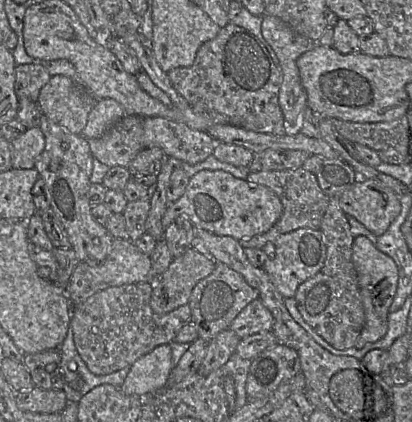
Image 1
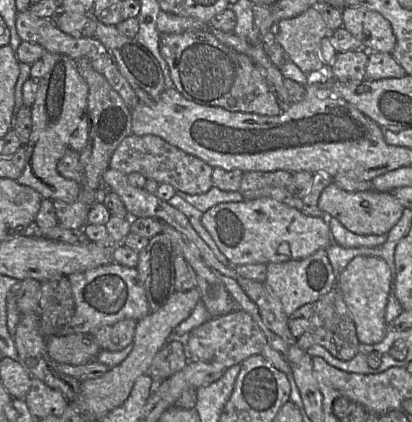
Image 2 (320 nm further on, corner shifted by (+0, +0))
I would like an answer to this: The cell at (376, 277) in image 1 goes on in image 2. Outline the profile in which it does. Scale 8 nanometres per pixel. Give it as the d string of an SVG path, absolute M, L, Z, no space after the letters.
M356 256L338 275L336 288L341 293L354 320L360 343L376 344L383 340L388 328L385 321L385 311L391 282L391 269L380 257Z

